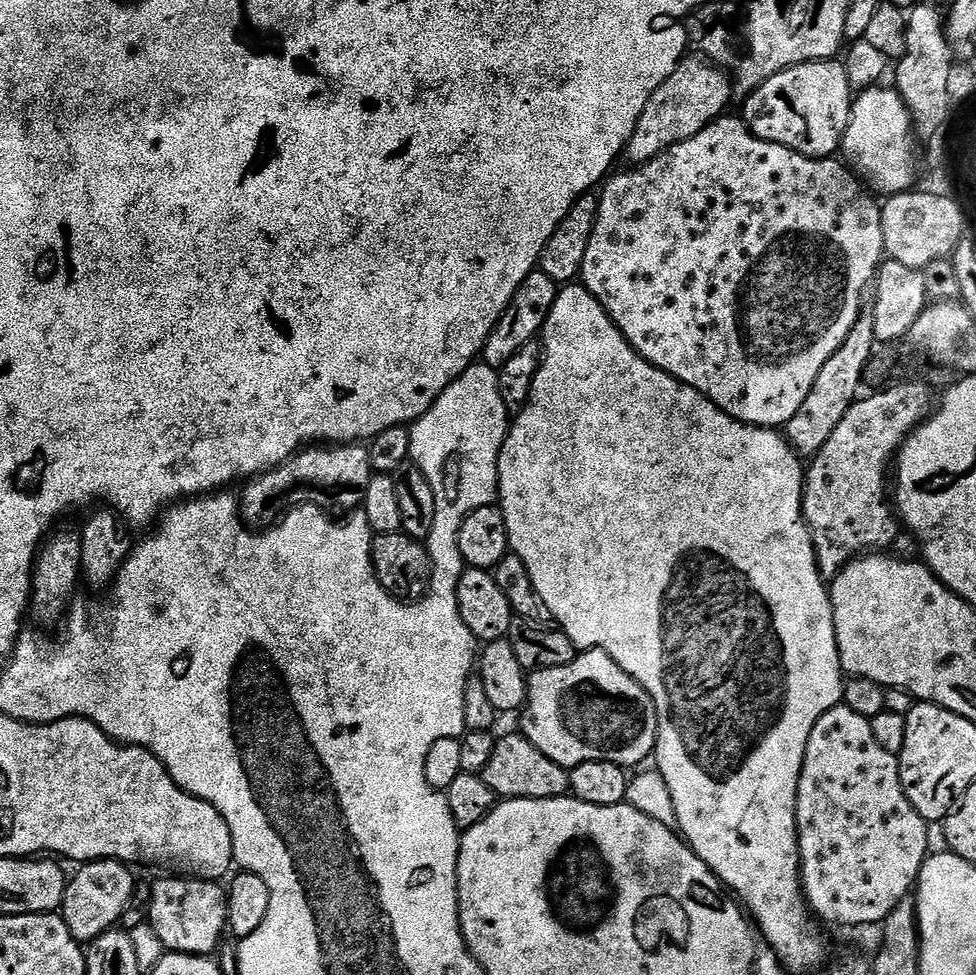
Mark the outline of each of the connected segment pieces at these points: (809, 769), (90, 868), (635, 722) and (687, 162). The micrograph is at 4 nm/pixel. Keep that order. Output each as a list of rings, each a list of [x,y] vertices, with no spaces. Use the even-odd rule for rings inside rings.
[[[843,702],[831,708],[814,726],[810,734],[810,742],[806,742],[806,758],[802,762],[802,774],[798,778],[798,798],[796,799],[796,830],[800,847],[800,884],[804,888],[804,899],[817,921],[825,925],[837,924],[840,928],[860,928],[863,924],[883,925],[884,919],[896,909],[902,901],[909,899],[910,893],[920,879],[920,871],[929,857],[927,850],[927,826],[929,821],[923,820],[914,810],[910,798],[906,798],[904,787],[900,781],[900,761],[890,750],[882,750],[874,739],[872,721],[862,714],[854,714]]]
[[[93,860],[79,865],[76,873],[71,873],[64,886],[64,902],[60,905],[59,915],[64,917],[70,934],[81,942],[91,942],[103,932],[109,931],[124,916],[132,895],[136,892],[133,869],[121,860]]]
[[[589,648],[581,651],[574,662],[566,666],[543,668],[528,676],[528,698],[522,709],[524,728],[522,734],[550,762],[558,762],[558,766],[569,770],[586,762],[602,762],[608,760],[618,764],[625,770],[635,769],[644,759],[653,755],[658,730],[658,714],[650,694],[634,677],[626,674],[610,654],[600,648]]]
[[[731,114],[721,116],[719,120],[707,124],[698,134],[670,146],[662,154],[658,154],[652,160],[649,160],[647,164],[641,164],[631,170],[633,172],[618,173],[619,171],[617,171],[603,181],[604,193],[599,193],[598,196],[594,230],[590,234],[590,246],[586,246],[586,258],[582,262],[579,279],[584,287],[590,290],[590,294],[594,294],[594,298],[598,298],[598,302],[606,310],[606,314],[610,314],[610,318],[615,322],[617,330],[624,335],[626,342],[630,342],[633,350],[642,358],[646,358],[646,362],[658,366],[658,370],[670,374],[673,378],[680,380],[694,390],[698,390],[707,400],[713,400],[723,412],[730,414],[736,420],[741,420],[744,424],[753,424],[759,428],[783,429],[790,422],[790,418],[794,418],[794,414],[798,414],[798,406],[802,406],[802,402],[806,402],[806,394],[810,394],[810,386],[814,386],[814,382],[818,378],[818,370],[822,370],[822,366],[826,366],[826,361],[830,359],[830,354],[834,354],[834,350],[838,350],[838,346],[842,346],[842,342],[846,342],[846,334],[850,334],[854,322],[860,316],[861,307],[865,303],[864,291],[867,288],[869,291],[870,285],[876,279],[876,270],[885,259],[886,253],[882,242],[882,218],[880,217],[881,205],[878,203],[877,197],[861,183],[847,163],[836,158],[803,156],[786,146],[778,146],[774,142],[759,140],[748,129],[748,125],[744,123],[743,119],[736,117],[735,120]]]

